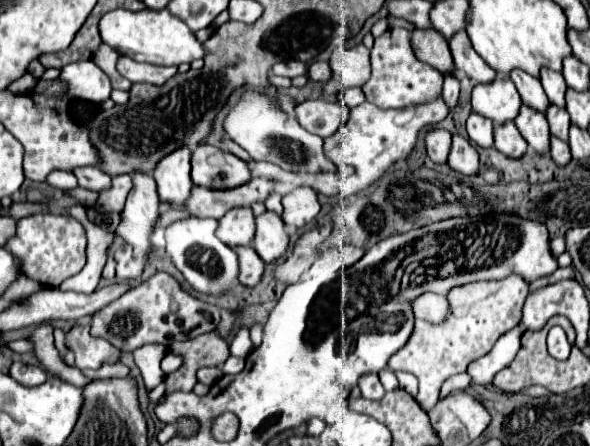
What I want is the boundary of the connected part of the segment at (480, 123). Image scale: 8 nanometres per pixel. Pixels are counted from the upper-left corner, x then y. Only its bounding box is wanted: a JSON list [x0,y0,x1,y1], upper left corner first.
[466,115,494,149]

